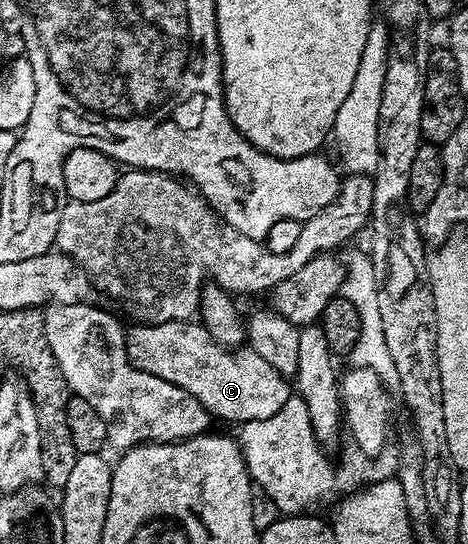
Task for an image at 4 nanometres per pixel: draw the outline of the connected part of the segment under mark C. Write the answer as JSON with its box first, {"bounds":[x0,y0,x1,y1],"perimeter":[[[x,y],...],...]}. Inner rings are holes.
{"bounds":[126,320,292,426],"perimeter":[[[166,320],[162,324],[142,322],[137,326],[139,328],[131,327],[126,333],[126,353],[131,362],[148,374],[156,374],[156,378],[164,378],[164,382],[172,382],[172,386],[180,386],[180,390],[188,390],[213,417],[223,416],[226,420],[235,420],[238,426],[247,420],[272,418],[272,414],[276,414],[292,395],[291,381],[264,362],[253,349],[249,346],[239,346],[233,350],[222,347],[201,322]]]}

